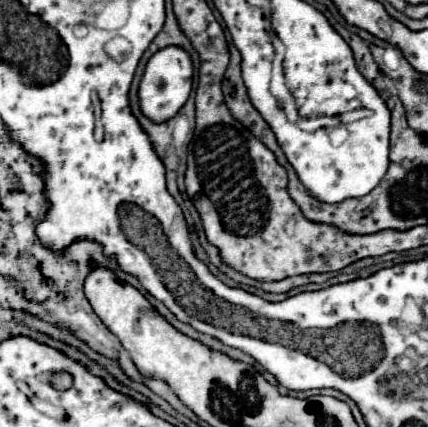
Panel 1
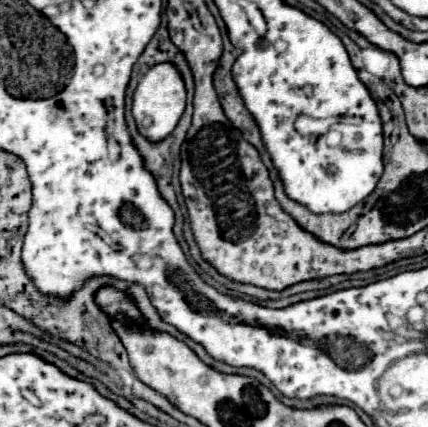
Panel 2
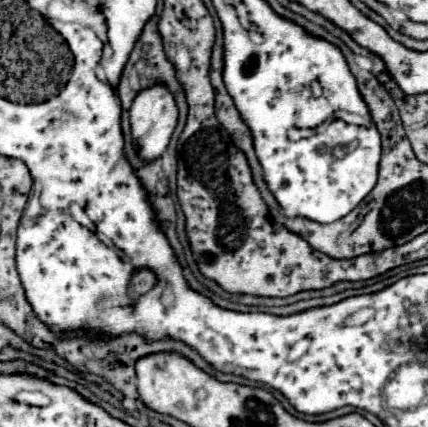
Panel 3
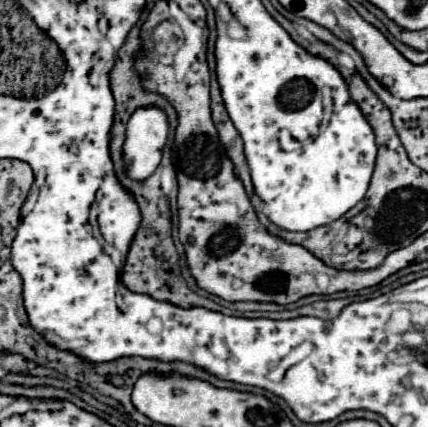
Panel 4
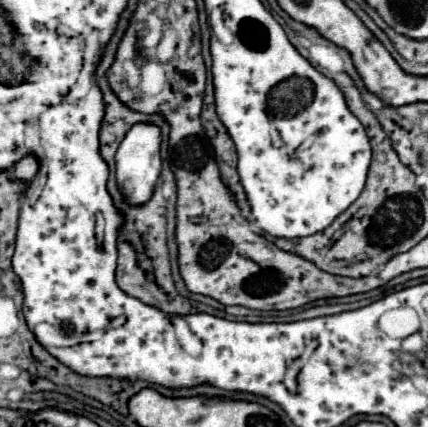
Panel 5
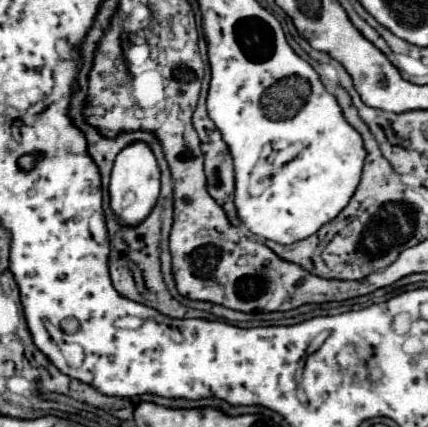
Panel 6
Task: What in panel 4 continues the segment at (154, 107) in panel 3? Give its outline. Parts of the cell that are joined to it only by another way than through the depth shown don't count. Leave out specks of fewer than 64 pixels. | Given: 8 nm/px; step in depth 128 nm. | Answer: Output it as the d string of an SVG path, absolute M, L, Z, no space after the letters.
M140 108L132 114L124 140L126 174L132 180L146 180L154 174L162 160L162 148L168 138L166 114L160 108Z

